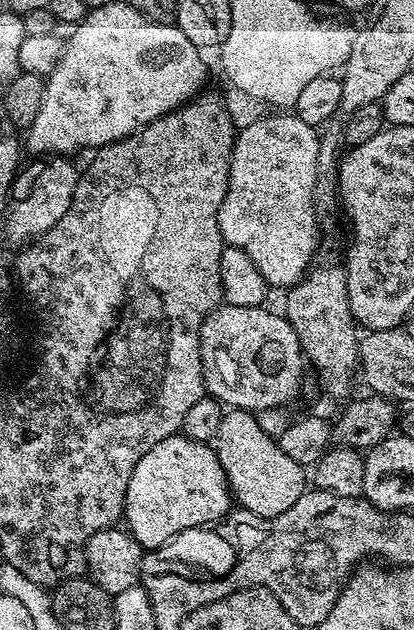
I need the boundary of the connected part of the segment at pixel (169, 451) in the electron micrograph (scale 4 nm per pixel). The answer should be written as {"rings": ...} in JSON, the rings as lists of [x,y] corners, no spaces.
{"rings":[[[177,432],[161,437],[138,460],[126,488],[122,518],[128,521],[126,529],[141,548],[160,548],[185,530],[216,524],[212,522],[227,512],[228,502],[230,506],[228,481],[215,449]]]}

